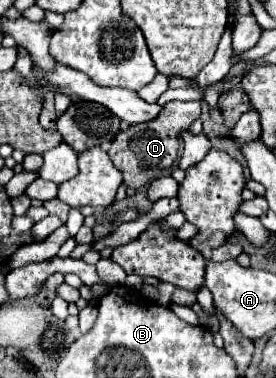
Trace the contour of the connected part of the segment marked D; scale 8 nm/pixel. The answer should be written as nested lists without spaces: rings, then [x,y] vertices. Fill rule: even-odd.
[[[169,101],[167,105],[163,105],[161,113],[153,121],[131,125],[129,129],[119,131],[117,139],[111,141],[109,157],[113,165],[123,173],[123,183],[139,191],[149,187],[157,177],[161,177],[167,169],[171,169],[179,155],[179,141],[183,129],[187,129],[195,119],[199,119],[199,115],[201,115],[199,101],[189,101],[189,103]]]

